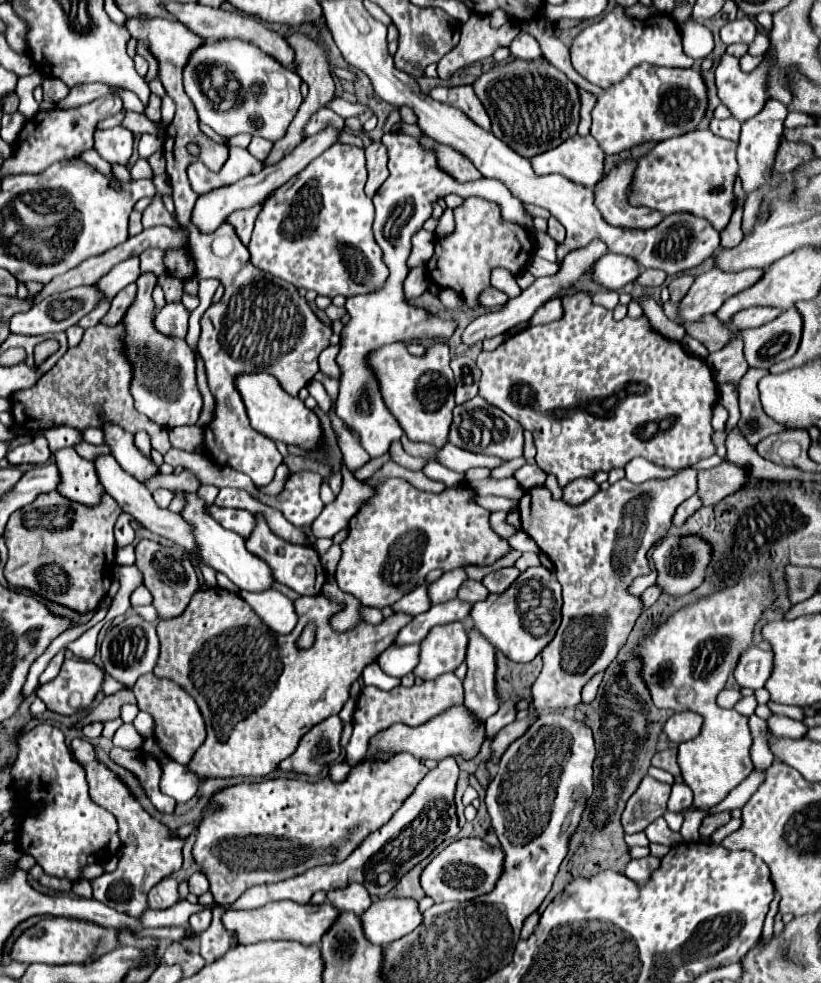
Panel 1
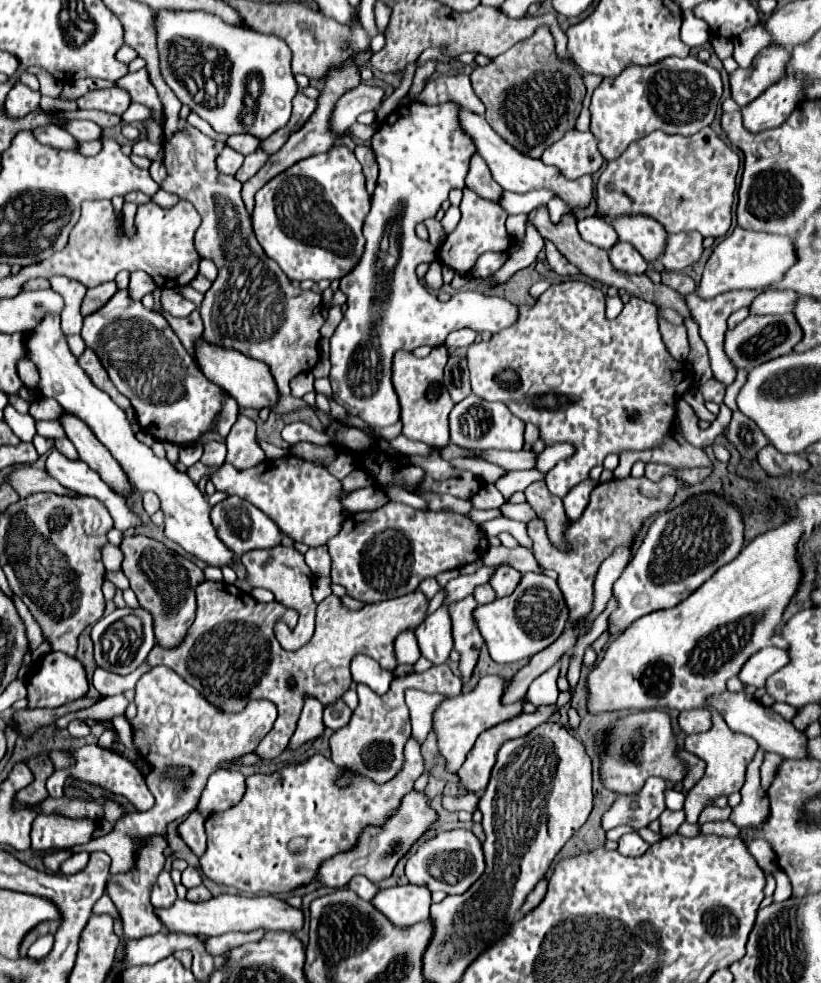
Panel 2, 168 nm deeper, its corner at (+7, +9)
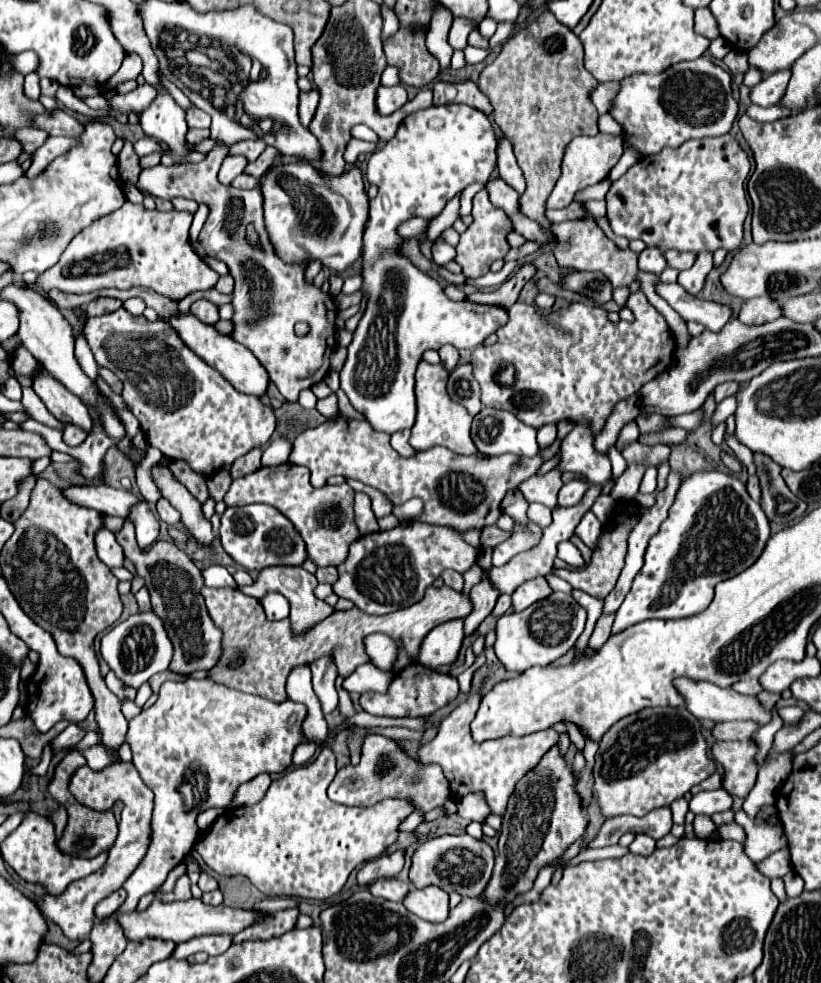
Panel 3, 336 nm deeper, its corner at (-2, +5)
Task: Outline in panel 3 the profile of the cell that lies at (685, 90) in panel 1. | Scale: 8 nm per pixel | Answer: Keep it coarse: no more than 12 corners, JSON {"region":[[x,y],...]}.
{"region":[[704,56],[620,82],[640,156],[728,134],[732,76]]}

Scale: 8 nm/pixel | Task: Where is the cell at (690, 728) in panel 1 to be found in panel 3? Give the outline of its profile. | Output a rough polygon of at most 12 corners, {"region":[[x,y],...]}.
{"region":[[718,722],[716,740],[744,740],[758,728],[756,722]]}

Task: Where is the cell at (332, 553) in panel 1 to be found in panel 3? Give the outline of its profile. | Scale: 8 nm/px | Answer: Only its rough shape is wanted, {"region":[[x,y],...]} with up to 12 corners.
{"region":[[334,566],[318,568],[316,578],[320,582],[334,584],[338,570]]}

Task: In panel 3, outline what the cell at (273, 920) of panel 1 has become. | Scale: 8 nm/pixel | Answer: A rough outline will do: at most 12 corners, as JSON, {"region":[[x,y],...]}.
{"region":[[162,902],[118,918],[126,938],[234,936],[260,910]]}

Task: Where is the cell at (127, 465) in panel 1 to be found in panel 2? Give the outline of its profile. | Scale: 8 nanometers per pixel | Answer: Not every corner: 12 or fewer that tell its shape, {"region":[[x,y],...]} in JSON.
{"region":[[59,314],[25,332],[39,392],[79,416],[139,492],[165,536],[231,564],[197,484],[135,438],[125,412],[71,354]]}

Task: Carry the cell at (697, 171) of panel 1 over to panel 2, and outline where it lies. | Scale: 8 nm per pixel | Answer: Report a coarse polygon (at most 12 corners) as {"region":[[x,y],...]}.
{"region":[[711,128],[611,160],[597,214],[723,238],[739,156]]}

